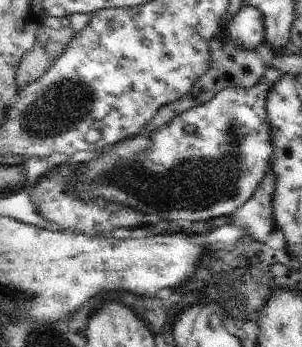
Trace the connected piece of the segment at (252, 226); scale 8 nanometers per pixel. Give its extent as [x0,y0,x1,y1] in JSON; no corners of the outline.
[230,165,277,243]

